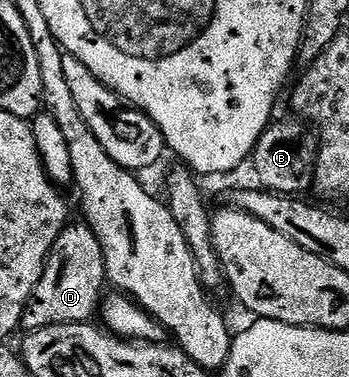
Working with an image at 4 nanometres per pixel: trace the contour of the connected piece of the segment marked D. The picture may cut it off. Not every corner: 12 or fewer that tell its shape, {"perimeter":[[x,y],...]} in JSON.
{"perimeter":[[67,223],[22,315],[26,332],[93,321],[108,284],[89,224]]}

